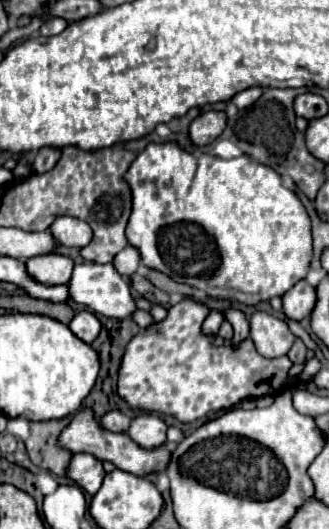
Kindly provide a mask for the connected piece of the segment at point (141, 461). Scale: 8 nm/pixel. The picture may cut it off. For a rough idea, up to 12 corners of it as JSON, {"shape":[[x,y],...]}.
{"shape":[[83,407],[59,445],[137,477],[165,471],[167,445],[141,449],[127,433],[99,429]]}

